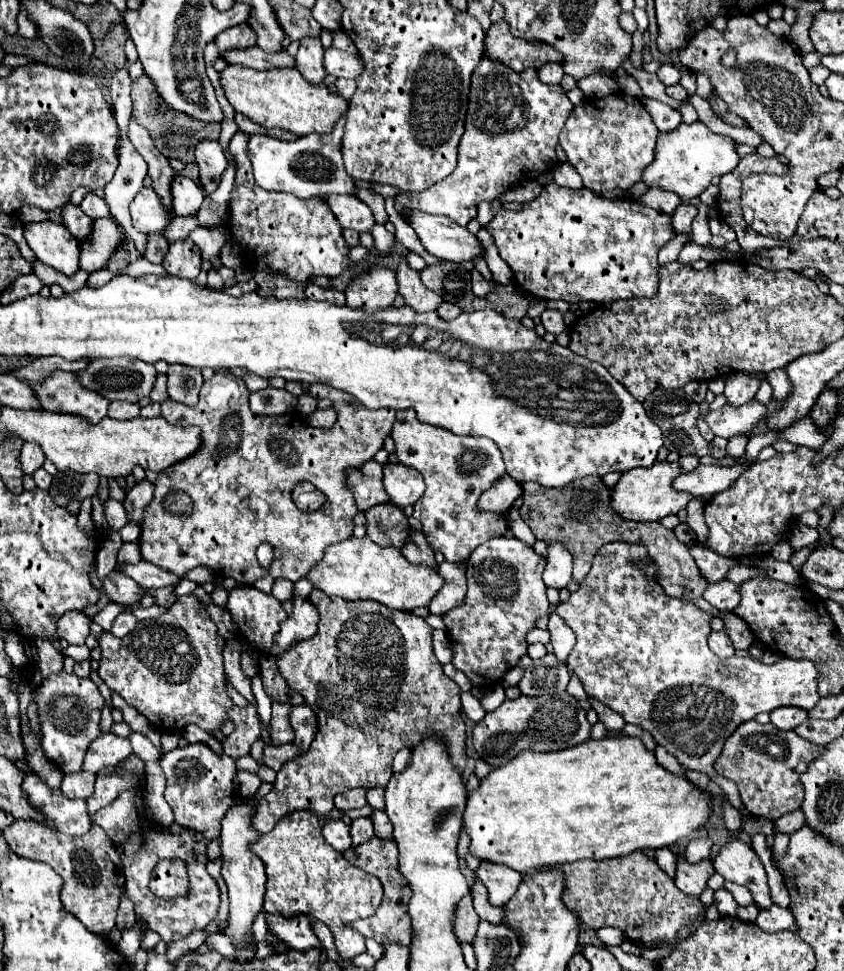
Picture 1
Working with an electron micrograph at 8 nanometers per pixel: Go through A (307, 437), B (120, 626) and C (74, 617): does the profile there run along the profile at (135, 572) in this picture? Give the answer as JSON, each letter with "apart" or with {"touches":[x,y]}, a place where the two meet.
{"A":{"touches":[162,568]},"B":"apart","C":"apart"}

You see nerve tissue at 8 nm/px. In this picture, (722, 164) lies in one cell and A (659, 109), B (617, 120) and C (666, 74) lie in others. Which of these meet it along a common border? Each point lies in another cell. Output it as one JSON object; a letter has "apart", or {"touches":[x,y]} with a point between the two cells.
{"A":{"touches":[670,130]},"B":{"touches":[654,157]},"C":"apart"}

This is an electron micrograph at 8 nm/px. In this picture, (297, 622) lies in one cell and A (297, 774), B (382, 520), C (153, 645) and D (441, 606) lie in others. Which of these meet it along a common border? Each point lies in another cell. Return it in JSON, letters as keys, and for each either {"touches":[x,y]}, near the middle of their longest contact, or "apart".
{"A":{"touches":[308,637]},"B":"apart","C":"apart","D":"apart"}

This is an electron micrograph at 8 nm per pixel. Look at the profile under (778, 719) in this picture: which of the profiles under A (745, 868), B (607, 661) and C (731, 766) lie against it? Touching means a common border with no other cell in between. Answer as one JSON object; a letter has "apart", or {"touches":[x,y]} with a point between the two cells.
{"A":"apart","B":{"touches":[789,705]},"C":{"touches":[780,729]}}

